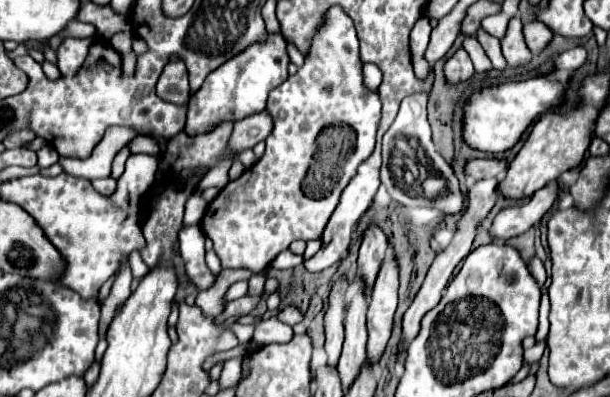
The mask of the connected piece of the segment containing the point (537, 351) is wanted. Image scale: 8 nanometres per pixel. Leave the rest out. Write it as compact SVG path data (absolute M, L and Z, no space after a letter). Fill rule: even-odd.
M543 340L541 342L537 342L532 347L525 349L523 354L524 363L527 362L530 363L530 365L532 365L536 361L538 361L542 357L546 347L546 340Z

